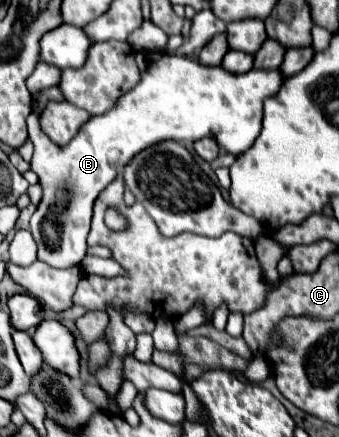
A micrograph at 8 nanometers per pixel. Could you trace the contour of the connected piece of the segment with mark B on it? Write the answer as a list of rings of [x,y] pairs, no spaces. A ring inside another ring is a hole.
[[[139,52],[137,66],[141,70],[139,84],[119,96],[111,110],[91,116],[65,146],[51,142],[41,132],[35,112],[27,118],[29,140],[35,146],[31,170],[39,176],[43,188],[43,198],[31,216],[31,234],[39,246],[39,260],[55,268],[69,268],[83,260],[93,202],[133,156],[165,140],[195,142],[207,136],[215,138],[223,150],[237,156],[249,150],[261,132],[263,100],[273,96],[283,84],[281,72],[277,70],[251,70],[235,76],[221,66],[209,68],[189,56],[171,56],[167,52]],[[45,216],[57,220],[57,240],[49,240],[43,234]]]

